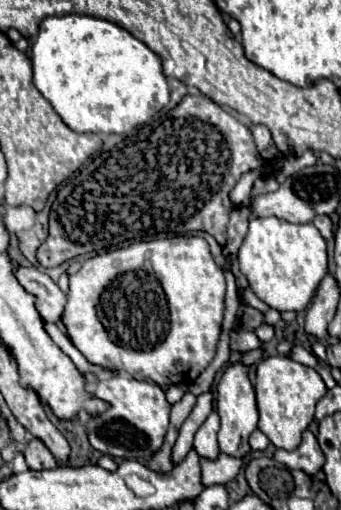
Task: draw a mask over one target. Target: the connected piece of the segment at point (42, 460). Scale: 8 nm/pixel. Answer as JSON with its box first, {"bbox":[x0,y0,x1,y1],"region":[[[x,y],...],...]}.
{"bbox":[24,439,56,469],"region":[[[32,439],[28,445],[26,445],[26,451],[24,451],[24,457],[26,457],[26,463],[30,469],[52,469],[56,467],[56,459],[54,455],[50,453],[50,449],[40,441],[40,439]]]}

